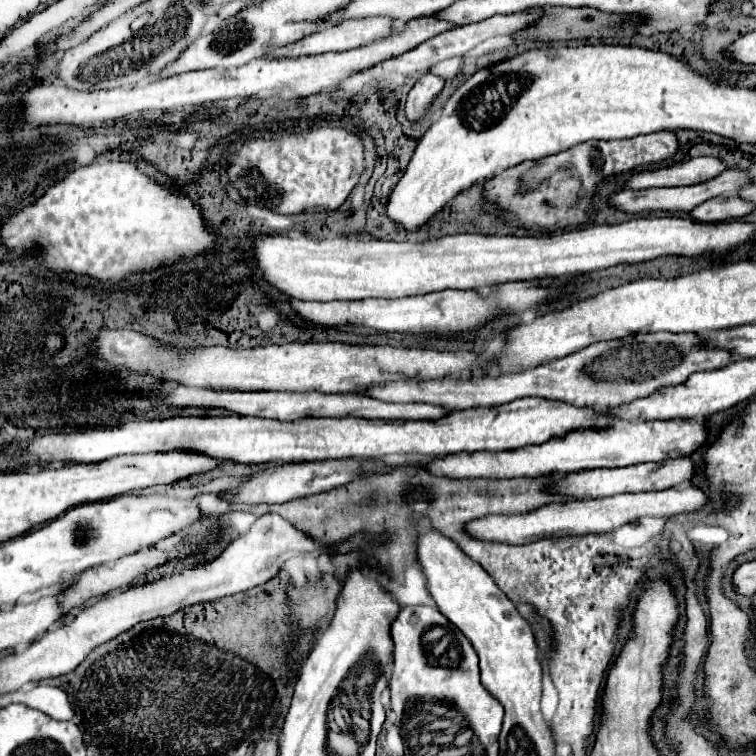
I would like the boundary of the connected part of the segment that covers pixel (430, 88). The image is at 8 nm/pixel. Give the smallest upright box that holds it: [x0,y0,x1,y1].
[406,74,444,124]

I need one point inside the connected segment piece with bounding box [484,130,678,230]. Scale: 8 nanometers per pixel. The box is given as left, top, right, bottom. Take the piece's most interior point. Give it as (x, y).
(552, 193)

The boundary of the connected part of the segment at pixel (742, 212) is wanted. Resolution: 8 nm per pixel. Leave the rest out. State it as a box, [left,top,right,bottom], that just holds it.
[690,196,754,222]

